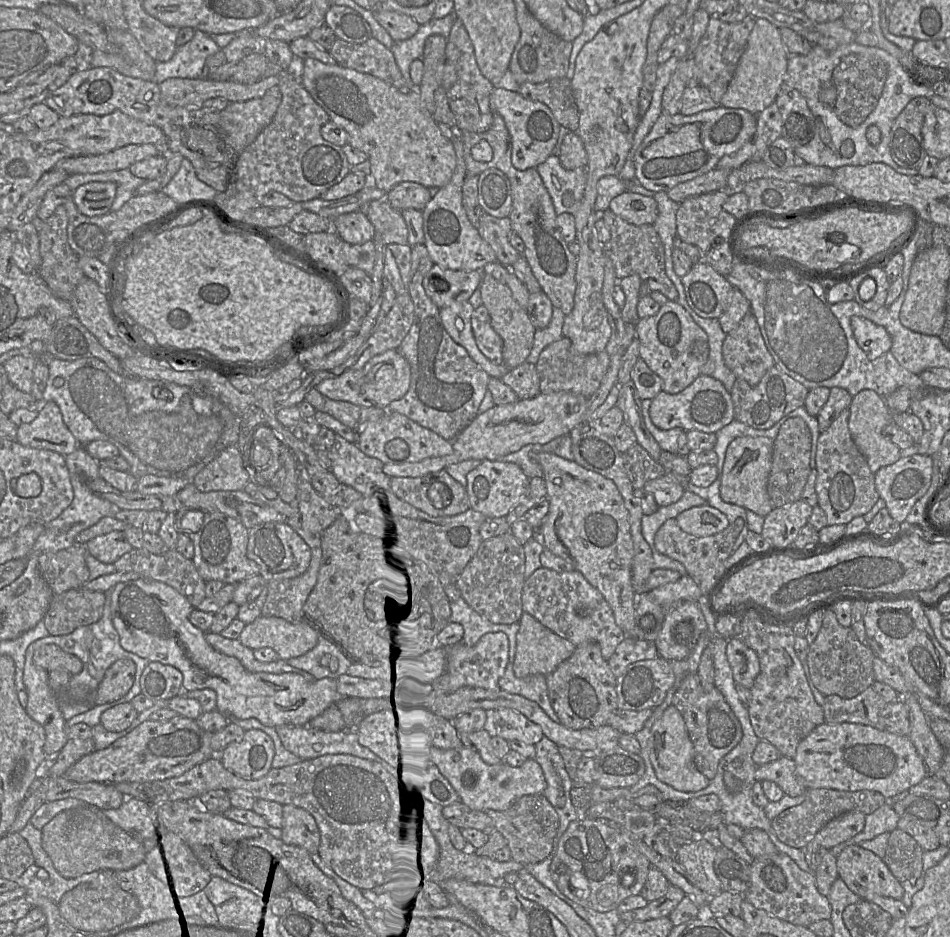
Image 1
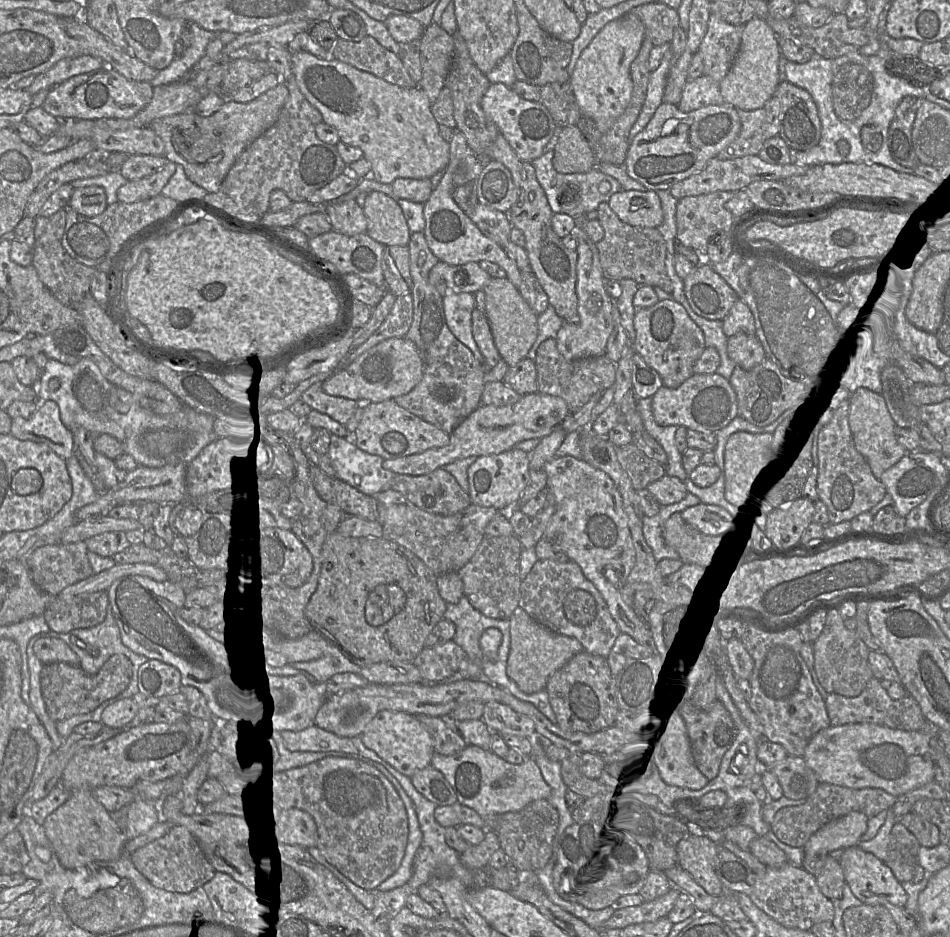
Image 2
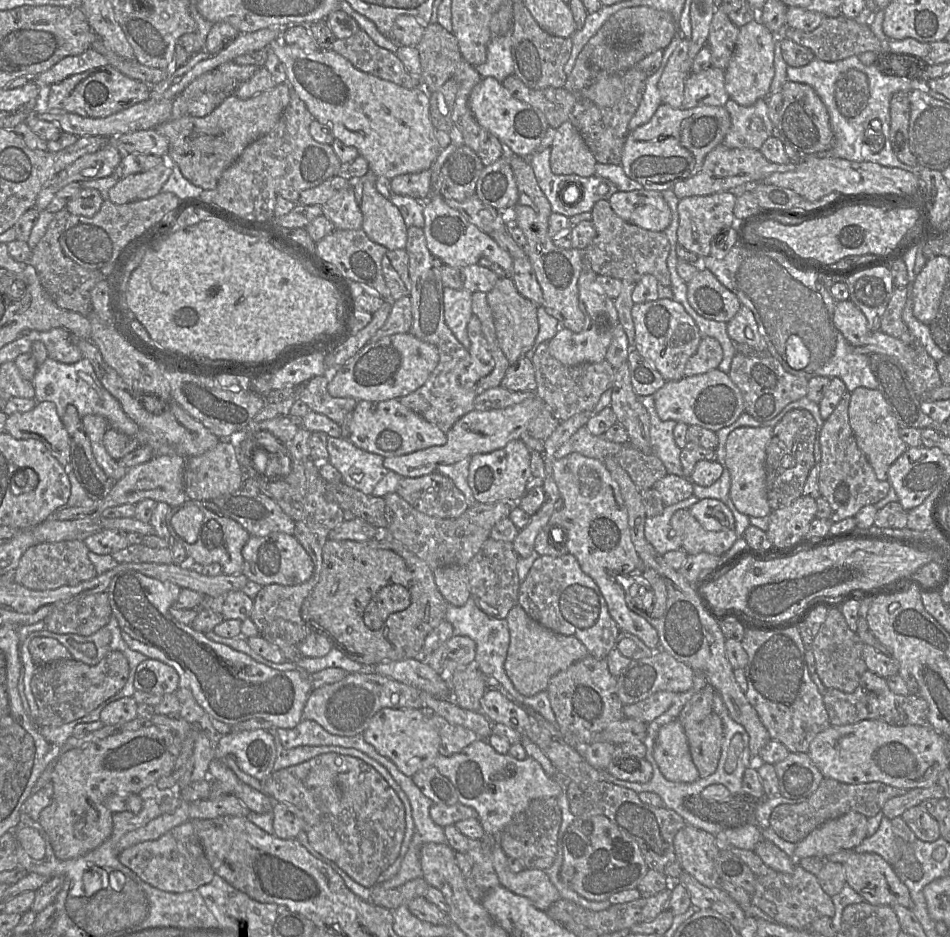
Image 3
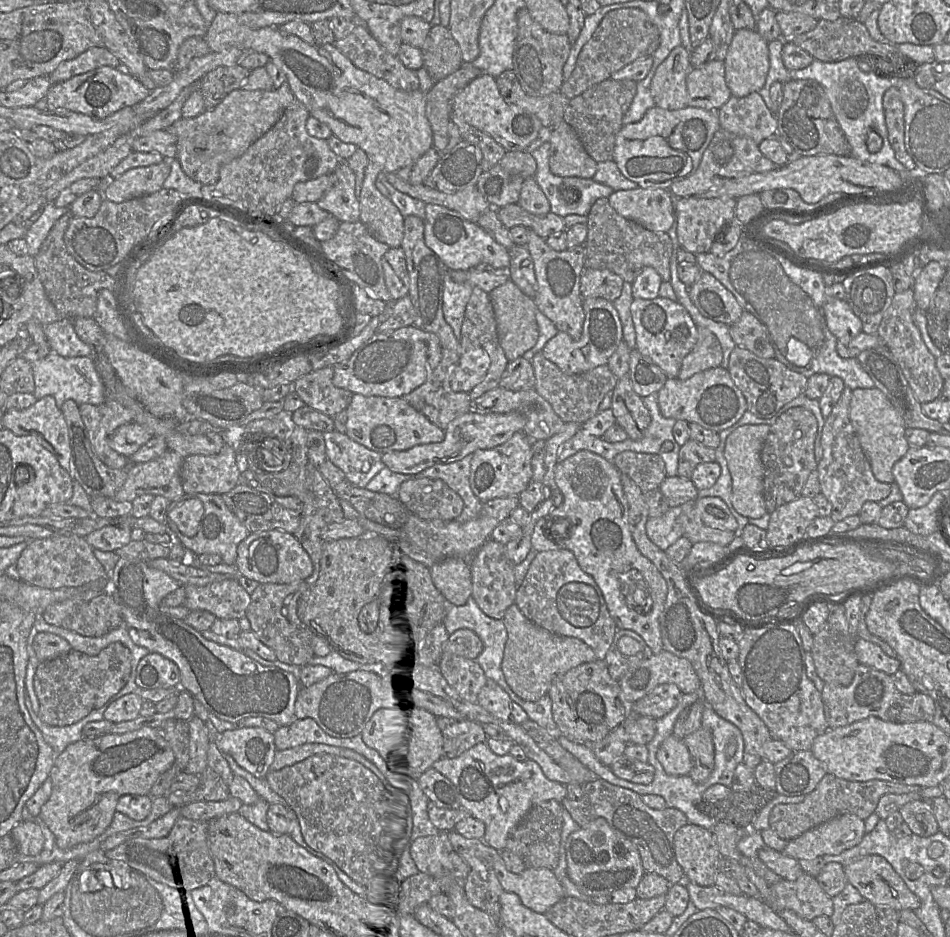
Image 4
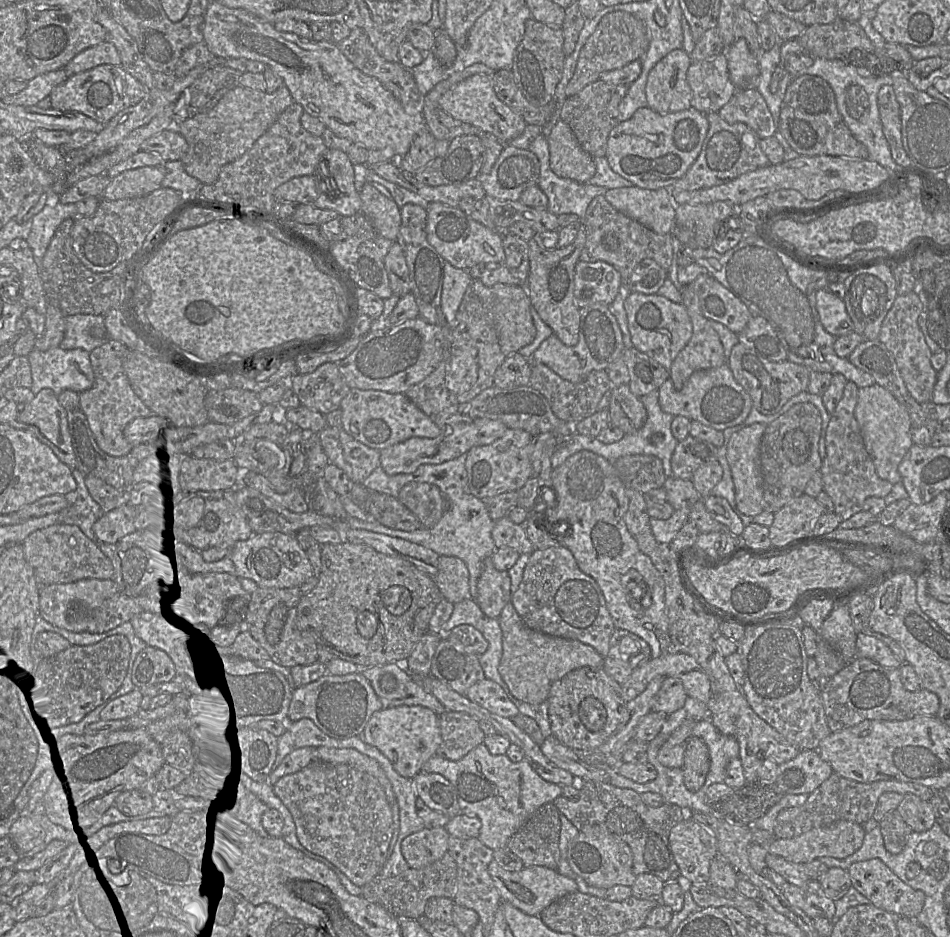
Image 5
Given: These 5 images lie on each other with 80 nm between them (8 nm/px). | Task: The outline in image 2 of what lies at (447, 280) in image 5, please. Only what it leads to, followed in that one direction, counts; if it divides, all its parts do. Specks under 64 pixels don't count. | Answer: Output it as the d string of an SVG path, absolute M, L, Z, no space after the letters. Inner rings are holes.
M473 293L448 294L443 297L443 308L446 324L462 344L470 349L475 359L484 364L484 357L480 352L472 334L472 312L476 308Z

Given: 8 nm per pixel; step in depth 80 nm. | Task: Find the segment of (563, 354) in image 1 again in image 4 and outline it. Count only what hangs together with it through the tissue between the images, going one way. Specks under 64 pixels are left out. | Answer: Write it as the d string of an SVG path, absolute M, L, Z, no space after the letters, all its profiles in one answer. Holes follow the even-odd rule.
M540 352L531 359L535 374L534 389L552 406L554 412L565 422L584 422L599 413L599 405L608 392L612 392L618 378L608 365L601 365L580 374L567 374Z

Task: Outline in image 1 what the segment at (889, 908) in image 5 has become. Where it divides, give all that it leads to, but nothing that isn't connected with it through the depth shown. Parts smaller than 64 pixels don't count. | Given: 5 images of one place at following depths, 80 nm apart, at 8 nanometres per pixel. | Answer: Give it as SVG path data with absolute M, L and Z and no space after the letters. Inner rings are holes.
M849 845L836 857L839 877L861 900L880 895L901 900L904 889L883 859L860 845Z

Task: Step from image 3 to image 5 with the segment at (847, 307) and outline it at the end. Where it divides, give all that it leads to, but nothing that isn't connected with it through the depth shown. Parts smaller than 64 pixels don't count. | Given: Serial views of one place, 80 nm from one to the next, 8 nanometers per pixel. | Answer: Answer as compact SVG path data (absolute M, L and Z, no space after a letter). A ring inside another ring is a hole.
M820 289L815 294L815 306L821 324L831 335L838 337L853 331L843 299L827 289Z

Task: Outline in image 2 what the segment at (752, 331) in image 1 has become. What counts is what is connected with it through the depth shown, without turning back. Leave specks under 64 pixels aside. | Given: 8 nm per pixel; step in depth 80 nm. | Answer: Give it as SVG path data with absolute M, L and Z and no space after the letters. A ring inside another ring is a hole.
M738 332L728 337L727 352L737 366L746 370L766 359L764 348L757 336L745 332Z

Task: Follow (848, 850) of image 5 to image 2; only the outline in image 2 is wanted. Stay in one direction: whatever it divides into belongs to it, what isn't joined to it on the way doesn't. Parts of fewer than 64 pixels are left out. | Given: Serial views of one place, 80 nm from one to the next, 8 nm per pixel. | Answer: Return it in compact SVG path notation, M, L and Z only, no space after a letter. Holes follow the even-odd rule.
M852 811L824 824L803 846L805 853L826 852L857 846L866 832L869 817Z

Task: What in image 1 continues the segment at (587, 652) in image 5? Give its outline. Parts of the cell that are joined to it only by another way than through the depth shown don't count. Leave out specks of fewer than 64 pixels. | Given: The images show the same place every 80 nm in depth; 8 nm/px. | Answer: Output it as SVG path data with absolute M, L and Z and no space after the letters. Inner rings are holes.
M523 612L516 637L513 671L516 677L547 676L576 649L570 641L550 631L530 614Z

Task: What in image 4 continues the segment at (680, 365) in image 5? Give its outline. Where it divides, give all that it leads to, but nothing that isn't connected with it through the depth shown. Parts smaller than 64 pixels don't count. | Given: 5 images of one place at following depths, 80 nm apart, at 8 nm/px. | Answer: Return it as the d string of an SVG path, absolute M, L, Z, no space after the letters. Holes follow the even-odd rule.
M697 327L697 341L684 357L678 379L686 380L692 375L721 365L723 350L717 336L705 327Z

